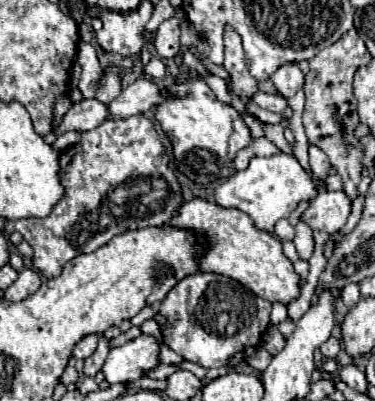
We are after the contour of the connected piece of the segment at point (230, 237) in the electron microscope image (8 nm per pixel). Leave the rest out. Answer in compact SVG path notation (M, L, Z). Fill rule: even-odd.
M195 198L185 202L177 216L171 218L171 226L189 228L209 238L209 250L201 256L201 270L229 276L249 288L253 294L269 302L291 304L301 294L301 278L293 270L293 264L281 250L281 240L271 232L261 232L255 228L253 220L235 208L223 208L207 200Z

